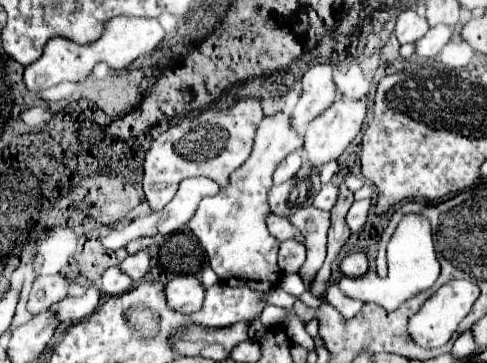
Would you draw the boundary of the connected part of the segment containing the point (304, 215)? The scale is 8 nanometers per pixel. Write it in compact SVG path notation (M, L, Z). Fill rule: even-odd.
M307 206L297 210L293 216L289 216L291 224L297 226L303 236L307 247L307 262L301 268L301 278L309 286L309 282L315 277L317 270L326 258L327 234L331 222L329 212L323 212L315 206Z

